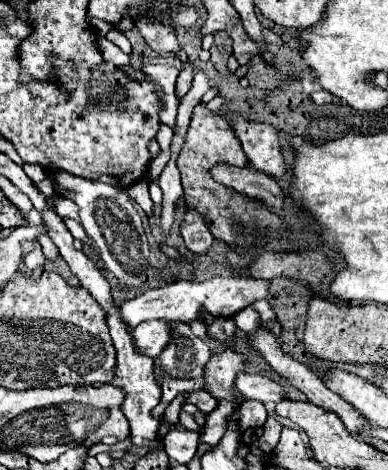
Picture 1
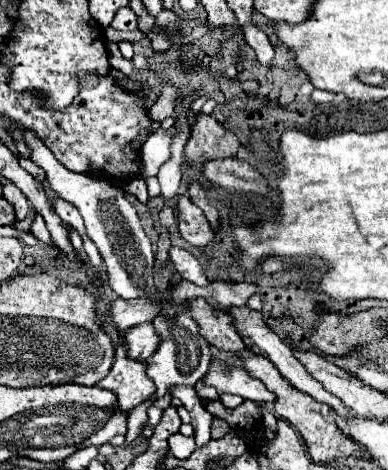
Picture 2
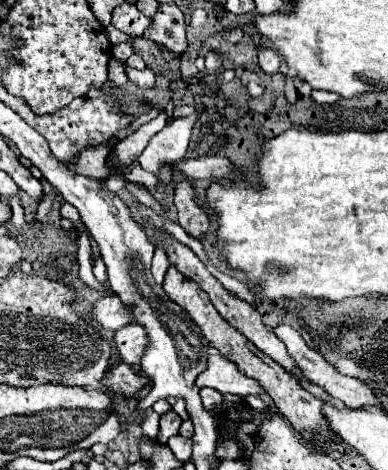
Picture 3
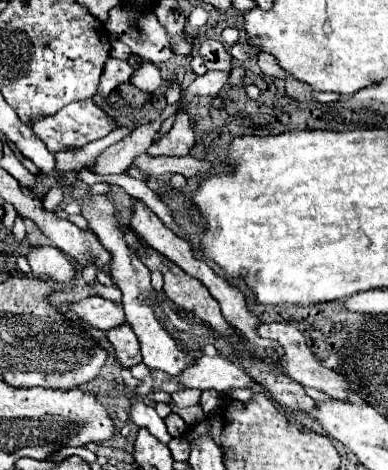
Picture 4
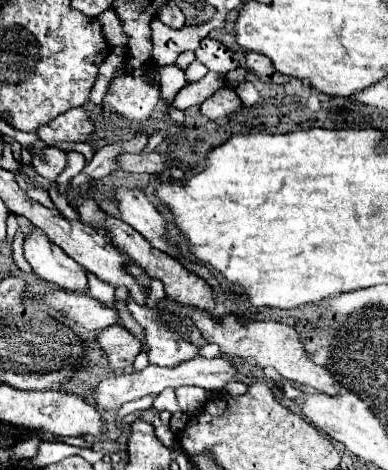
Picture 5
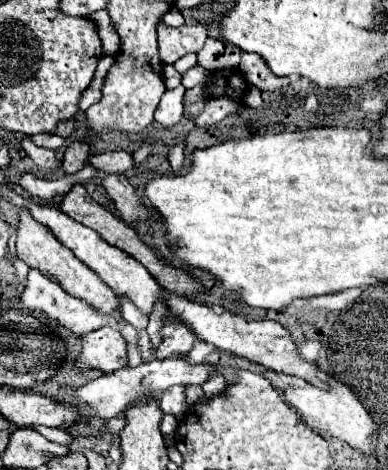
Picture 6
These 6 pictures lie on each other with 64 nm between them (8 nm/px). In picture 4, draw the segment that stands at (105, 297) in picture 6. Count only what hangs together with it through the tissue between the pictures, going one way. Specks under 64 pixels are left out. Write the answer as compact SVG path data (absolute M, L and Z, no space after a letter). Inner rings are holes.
M32 248L28 254L28 262L34 274L38 276L52 276L58 282L74 280L74 268L68 258L56 248Z

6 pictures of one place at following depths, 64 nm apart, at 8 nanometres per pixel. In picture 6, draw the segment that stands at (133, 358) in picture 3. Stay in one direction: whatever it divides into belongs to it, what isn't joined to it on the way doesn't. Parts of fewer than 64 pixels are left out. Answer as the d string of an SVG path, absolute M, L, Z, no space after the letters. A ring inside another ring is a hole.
M104 326L82 338L82 352L78 356L78 370L102 370L114 372L128 364L128 344L124 336Z

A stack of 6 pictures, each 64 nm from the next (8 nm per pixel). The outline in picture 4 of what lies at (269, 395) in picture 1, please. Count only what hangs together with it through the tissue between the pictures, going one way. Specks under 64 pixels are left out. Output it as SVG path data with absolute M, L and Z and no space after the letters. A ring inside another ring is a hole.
M202 356L202 360L188 368L188 372L180 374L180 382L198 390L214 388L222 394L252 386L252 378L238 364L222 356Z

